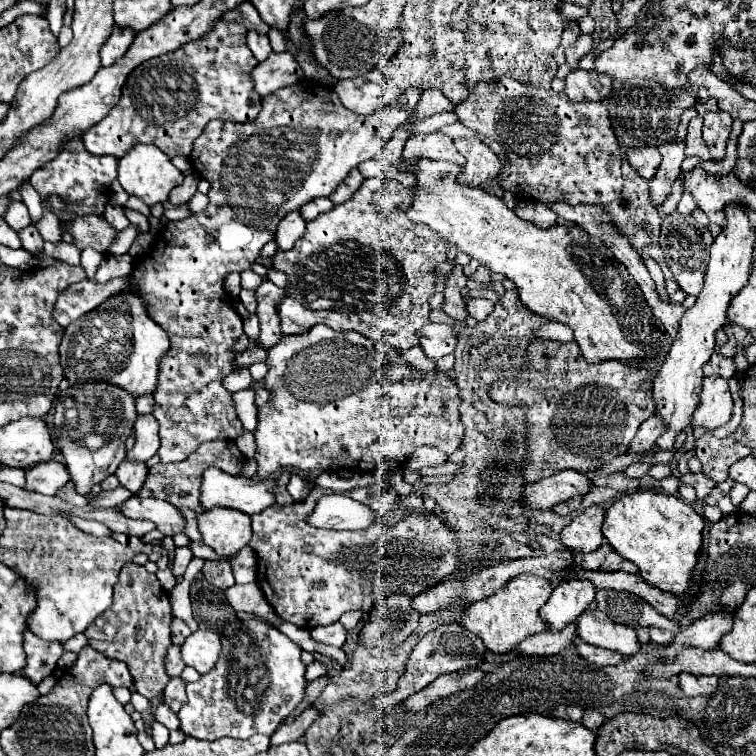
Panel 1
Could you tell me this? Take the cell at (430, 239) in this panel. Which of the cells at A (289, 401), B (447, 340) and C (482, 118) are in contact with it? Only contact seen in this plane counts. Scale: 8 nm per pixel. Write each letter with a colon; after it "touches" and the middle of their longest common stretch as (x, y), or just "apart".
A: touches (346, 331)
B: touches (418, 329)
C: apart

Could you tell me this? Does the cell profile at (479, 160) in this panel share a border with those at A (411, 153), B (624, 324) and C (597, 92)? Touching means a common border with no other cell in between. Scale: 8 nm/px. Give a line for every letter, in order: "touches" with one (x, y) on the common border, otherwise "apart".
A: touches (459, 153)
B: touches (465, 184)
C: apart

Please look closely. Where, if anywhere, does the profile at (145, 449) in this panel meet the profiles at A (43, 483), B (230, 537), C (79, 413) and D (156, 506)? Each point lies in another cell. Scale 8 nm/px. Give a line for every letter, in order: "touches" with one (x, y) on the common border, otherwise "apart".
A: apart
B: apart
C: touches (133, 424)
D: apart

